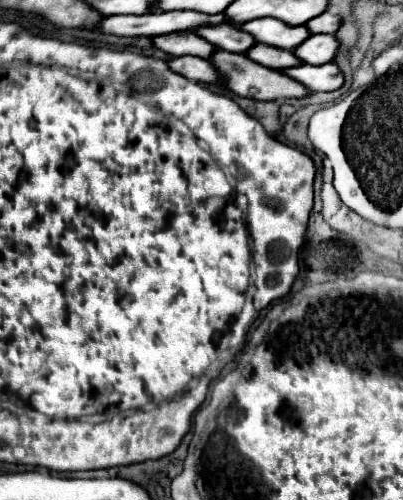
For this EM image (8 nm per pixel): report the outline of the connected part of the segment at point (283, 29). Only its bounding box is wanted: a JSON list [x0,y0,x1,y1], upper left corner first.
[241,17,311,51]

